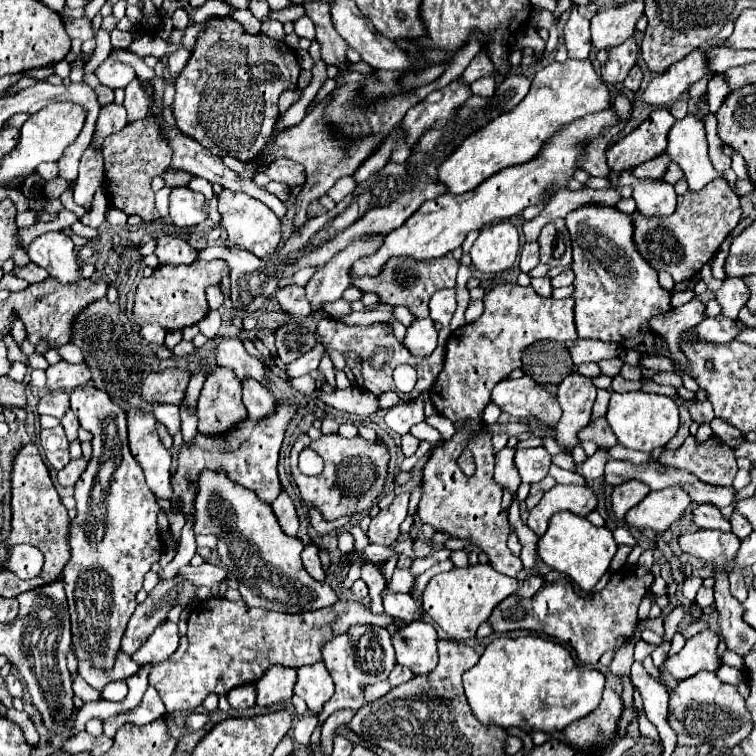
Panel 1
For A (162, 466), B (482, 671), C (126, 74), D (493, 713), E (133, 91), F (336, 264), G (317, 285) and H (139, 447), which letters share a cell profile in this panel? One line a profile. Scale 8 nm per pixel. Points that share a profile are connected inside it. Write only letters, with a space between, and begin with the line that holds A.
A H
B D
C
E
F G

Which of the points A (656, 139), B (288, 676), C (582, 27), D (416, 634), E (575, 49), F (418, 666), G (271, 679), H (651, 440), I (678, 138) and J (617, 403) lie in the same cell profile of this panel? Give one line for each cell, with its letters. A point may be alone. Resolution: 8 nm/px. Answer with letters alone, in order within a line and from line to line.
A
B G
C E
D F
H J
I

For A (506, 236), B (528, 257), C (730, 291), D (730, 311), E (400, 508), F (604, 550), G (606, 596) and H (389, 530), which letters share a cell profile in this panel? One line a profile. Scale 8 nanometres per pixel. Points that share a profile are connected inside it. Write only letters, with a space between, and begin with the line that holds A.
A
B
C D
E H
F
G

